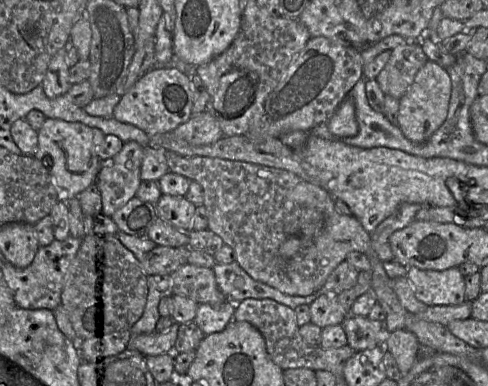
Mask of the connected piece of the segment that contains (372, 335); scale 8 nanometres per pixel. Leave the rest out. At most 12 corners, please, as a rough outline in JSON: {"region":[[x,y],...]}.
{"region":[[348,315],[341,325],[357,352],[382,342],[381,321]]}

